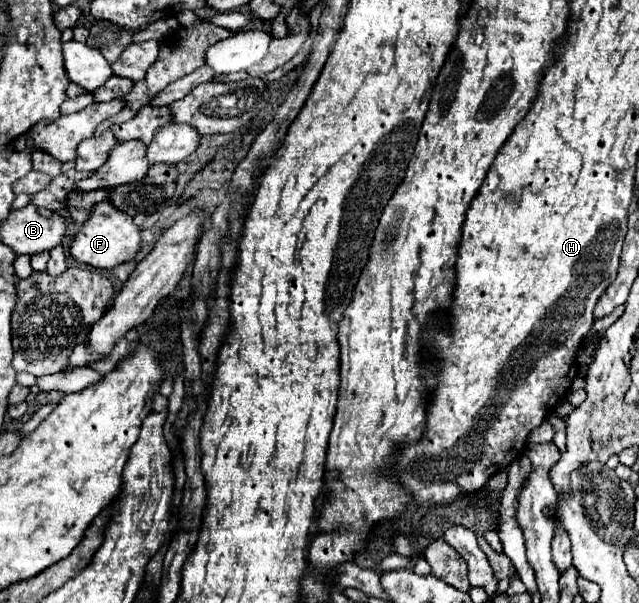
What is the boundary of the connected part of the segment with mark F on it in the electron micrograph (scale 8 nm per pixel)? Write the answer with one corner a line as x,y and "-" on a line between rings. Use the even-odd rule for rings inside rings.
101,201
101,203
93,205
89,219
75,233
69,253
75,261
91,265
95,269
113,269
119,263
133,259
135,253
139,251
139,245
141,245
141,231
133,223
133,217
115,209
109,201

